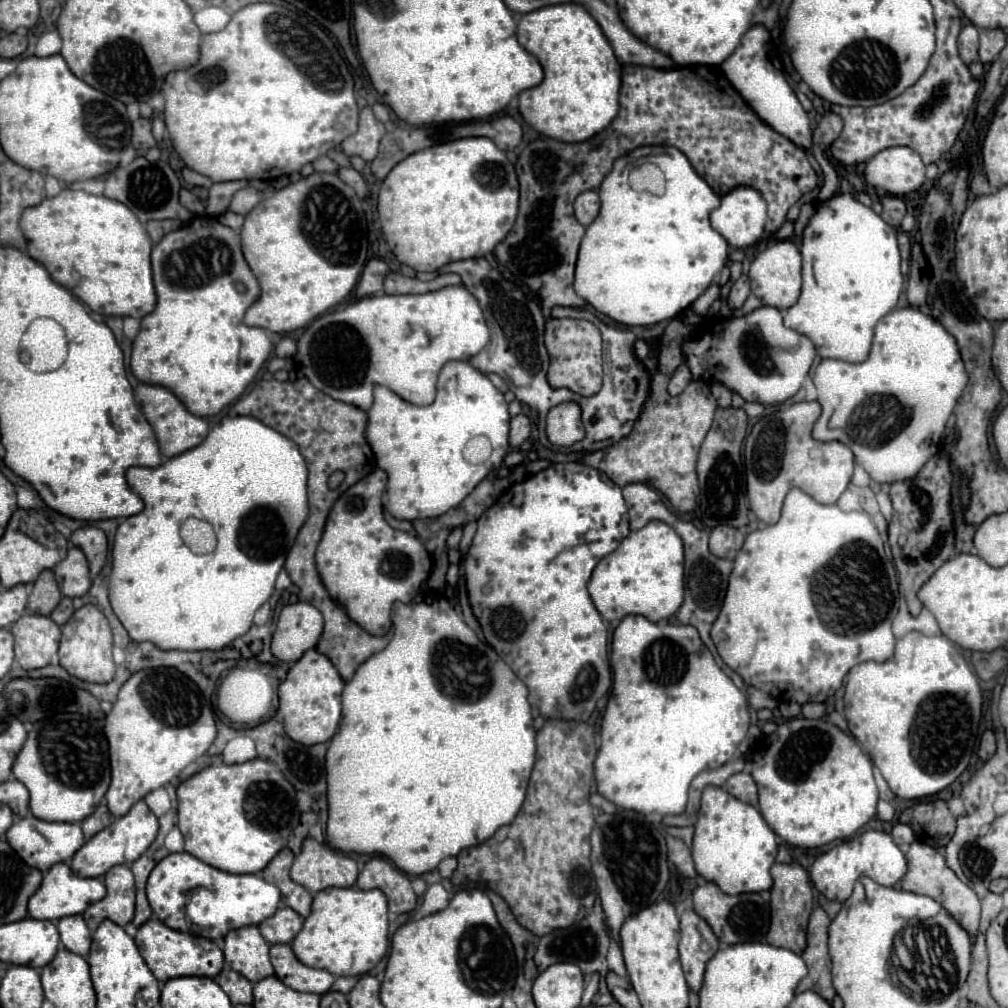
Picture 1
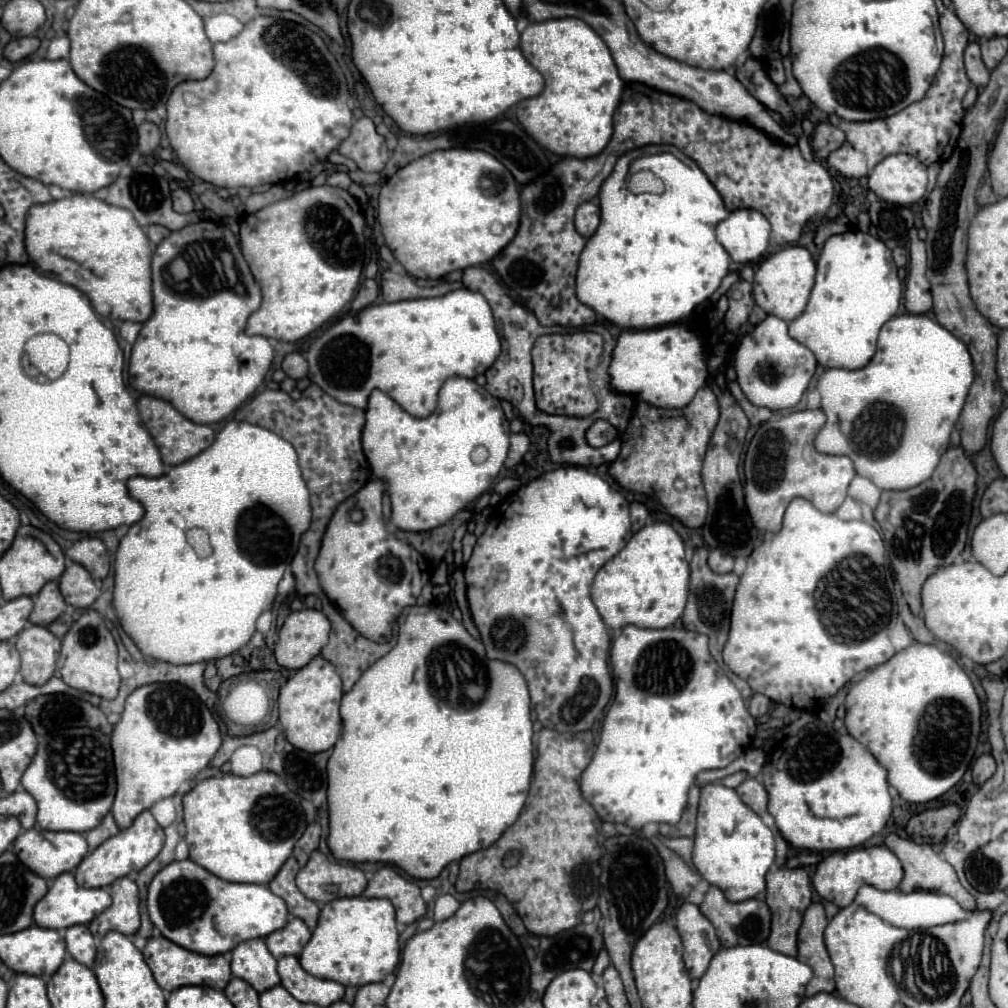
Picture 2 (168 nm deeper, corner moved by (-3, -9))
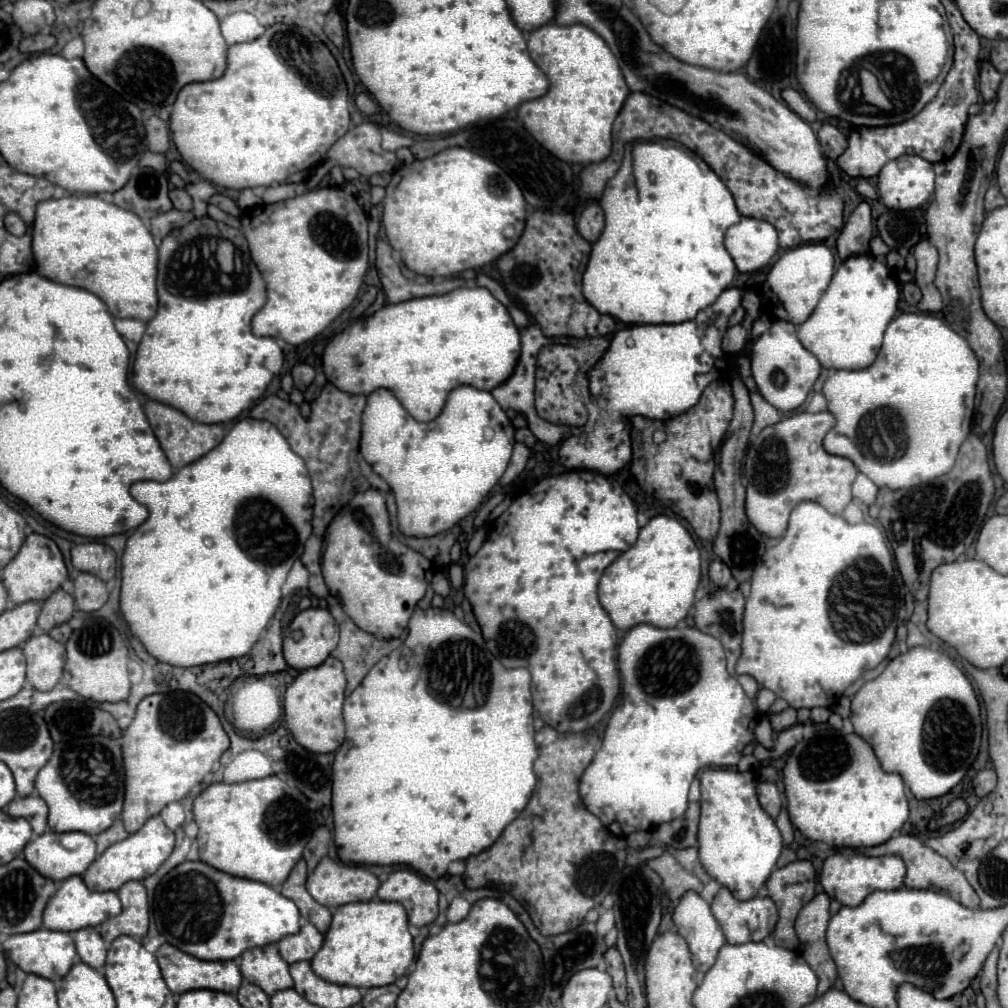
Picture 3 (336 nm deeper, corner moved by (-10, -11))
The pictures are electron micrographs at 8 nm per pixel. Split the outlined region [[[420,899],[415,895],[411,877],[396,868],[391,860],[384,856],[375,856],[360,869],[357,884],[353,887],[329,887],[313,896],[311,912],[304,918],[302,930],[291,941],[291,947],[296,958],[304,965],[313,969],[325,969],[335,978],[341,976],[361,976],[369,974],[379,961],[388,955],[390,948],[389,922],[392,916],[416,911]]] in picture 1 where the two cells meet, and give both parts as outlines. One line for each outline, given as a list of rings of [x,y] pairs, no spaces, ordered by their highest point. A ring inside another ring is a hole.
[[[375,856],[367,861],[360,869],[356,886],[365,890],[380,889],[386,895],[392,916],[408,916],[408,911],[414,913],[420,903],[413,891],[411,877],[384,856]]]
[[[329,887],[313,896],[310,915],[304,918],[302,930],[291,941],[291,947],[296,958],[308,967],[325,969],[335,978],[359,977],[369,974],[388,955],[390,919],[386,895],[380,889]]]

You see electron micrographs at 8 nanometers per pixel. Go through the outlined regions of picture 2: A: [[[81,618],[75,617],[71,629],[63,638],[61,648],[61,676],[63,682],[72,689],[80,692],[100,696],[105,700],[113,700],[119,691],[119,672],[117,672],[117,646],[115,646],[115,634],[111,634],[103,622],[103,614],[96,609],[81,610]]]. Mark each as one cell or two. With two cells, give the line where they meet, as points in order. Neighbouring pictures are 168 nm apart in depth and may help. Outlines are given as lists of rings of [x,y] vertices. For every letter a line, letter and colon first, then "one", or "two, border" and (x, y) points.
A: one

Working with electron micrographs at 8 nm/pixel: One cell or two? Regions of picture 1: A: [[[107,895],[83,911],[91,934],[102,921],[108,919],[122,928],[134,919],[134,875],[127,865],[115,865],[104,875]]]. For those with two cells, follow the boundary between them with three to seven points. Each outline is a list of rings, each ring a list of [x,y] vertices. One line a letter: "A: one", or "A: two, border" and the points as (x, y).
A: one

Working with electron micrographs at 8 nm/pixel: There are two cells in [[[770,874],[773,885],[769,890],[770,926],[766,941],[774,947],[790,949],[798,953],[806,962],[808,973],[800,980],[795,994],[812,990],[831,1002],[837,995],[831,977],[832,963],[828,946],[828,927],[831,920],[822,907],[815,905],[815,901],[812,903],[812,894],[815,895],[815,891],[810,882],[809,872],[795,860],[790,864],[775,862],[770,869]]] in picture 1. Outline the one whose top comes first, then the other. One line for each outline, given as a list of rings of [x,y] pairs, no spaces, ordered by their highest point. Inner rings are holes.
[[[796,860],[790,864],[775,862],[770,869],[773,879],[770,892],[770,926],[766,941],[774,947],[790,949],[801,955],[806,948],[806,929],[810,912],[812,912],[815,901],[812,903],[812,894],[815,895],[813,885],[807,872]]]
[[[818,904],[814,905],[806,929],[806,948],[801,953],[802,959],[806,962],[808,973],[800,980],[795,994],[812,990],[830,1002],[837,995],[833,987],[832,963],[829,957],[828,927],[830,922],[826,911]]]

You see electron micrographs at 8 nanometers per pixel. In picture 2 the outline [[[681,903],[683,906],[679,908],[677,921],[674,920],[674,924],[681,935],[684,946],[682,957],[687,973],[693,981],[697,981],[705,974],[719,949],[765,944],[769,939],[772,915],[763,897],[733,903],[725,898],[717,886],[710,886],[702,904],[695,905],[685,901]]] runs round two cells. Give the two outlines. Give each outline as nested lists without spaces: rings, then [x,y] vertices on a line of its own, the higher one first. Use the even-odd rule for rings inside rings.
[[[710,886],[705,893],[702,904],[698,905],[701,913],[709,919],[715,928],[723,948],[741,945],[757,945],[767,943],[769,939],[772,915],[765,898],[756,897],[744,902],[729,902],[717,886]]]
[[[681,902],[683,906],[674,920],[684,946],[683,960],[687,973],[693,981],[705,974],[713,956],[722,949],[715,928],[705,917],[698,905]]]

